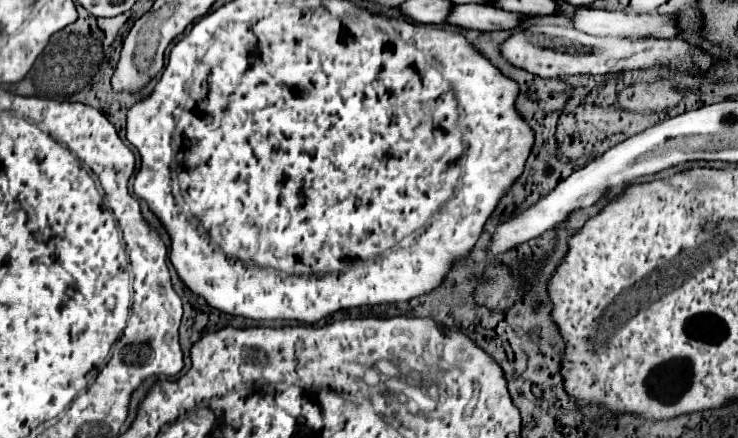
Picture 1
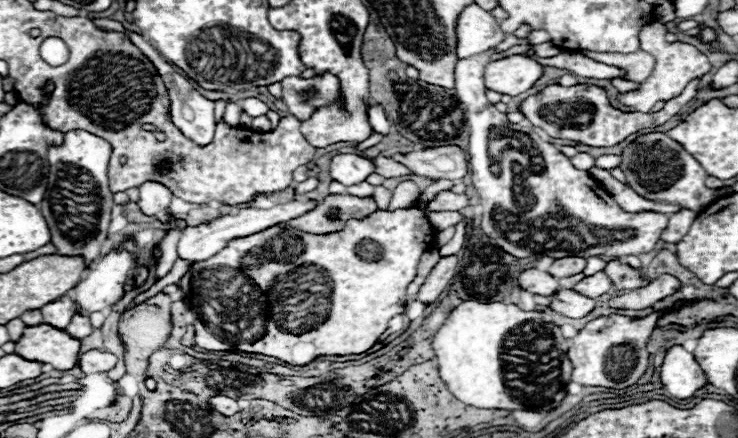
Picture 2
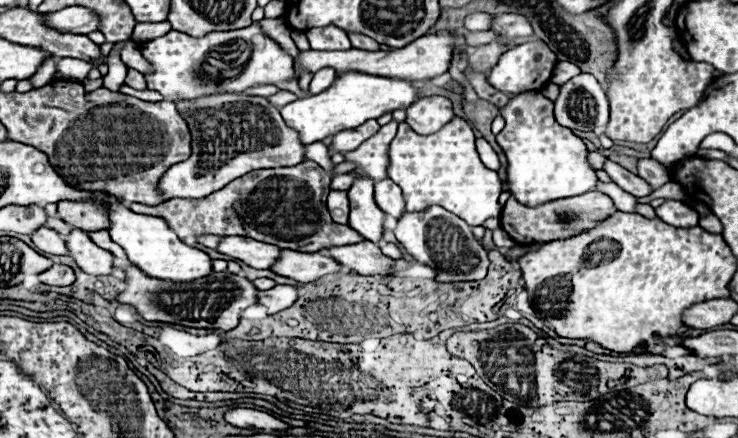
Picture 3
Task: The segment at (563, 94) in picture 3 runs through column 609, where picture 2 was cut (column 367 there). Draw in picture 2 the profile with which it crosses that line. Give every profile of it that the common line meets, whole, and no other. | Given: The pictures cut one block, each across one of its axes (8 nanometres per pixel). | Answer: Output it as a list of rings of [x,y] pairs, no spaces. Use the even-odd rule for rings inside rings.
[[[370,104],[368,110],[366,110],[366,116],[368,116],[368,122],[370,122],[372,130],[382,132],[382,134],[388,134],[390,122],[388,122],[386,112],[384,112],[384,108],[380,104]]]

